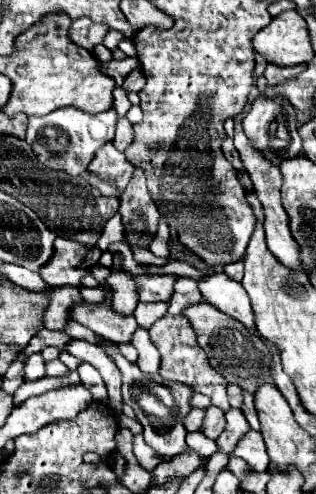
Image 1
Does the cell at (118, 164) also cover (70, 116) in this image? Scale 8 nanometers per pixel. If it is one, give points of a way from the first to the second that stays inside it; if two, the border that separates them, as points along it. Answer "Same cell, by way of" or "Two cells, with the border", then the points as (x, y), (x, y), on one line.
Two cells, with the border (86, 174), (88, 165), (90, 165), (90, 163), (93, 161), (93, 158), (97, 155), (97, 152), (106, 143), (112, 142)

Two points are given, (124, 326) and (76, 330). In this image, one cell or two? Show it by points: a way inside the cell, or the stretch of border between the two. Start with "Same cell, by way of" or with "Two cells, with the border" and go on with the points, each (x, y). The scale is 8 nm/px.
Two cells, with the border (71, 320), (77, 321), (80, 325), (84, 325), (89, 330), (94, 331), (95, 334), (105, 337), (106, 341)

